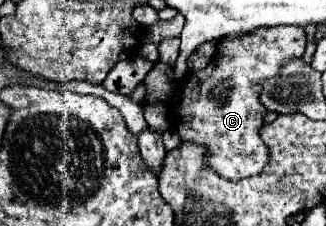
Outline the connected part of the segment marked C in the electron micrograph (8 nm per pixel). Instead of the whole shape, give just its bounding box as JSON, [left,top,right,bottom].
[168,27,306,179]

